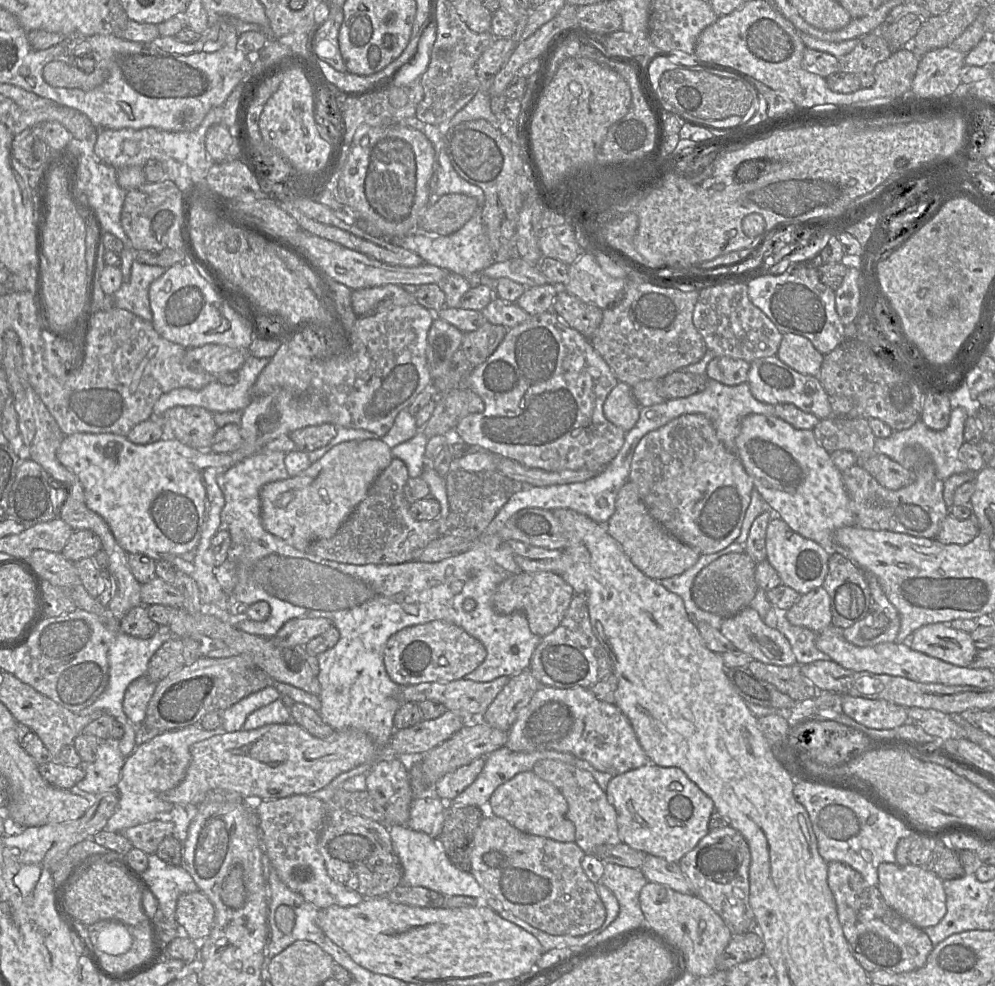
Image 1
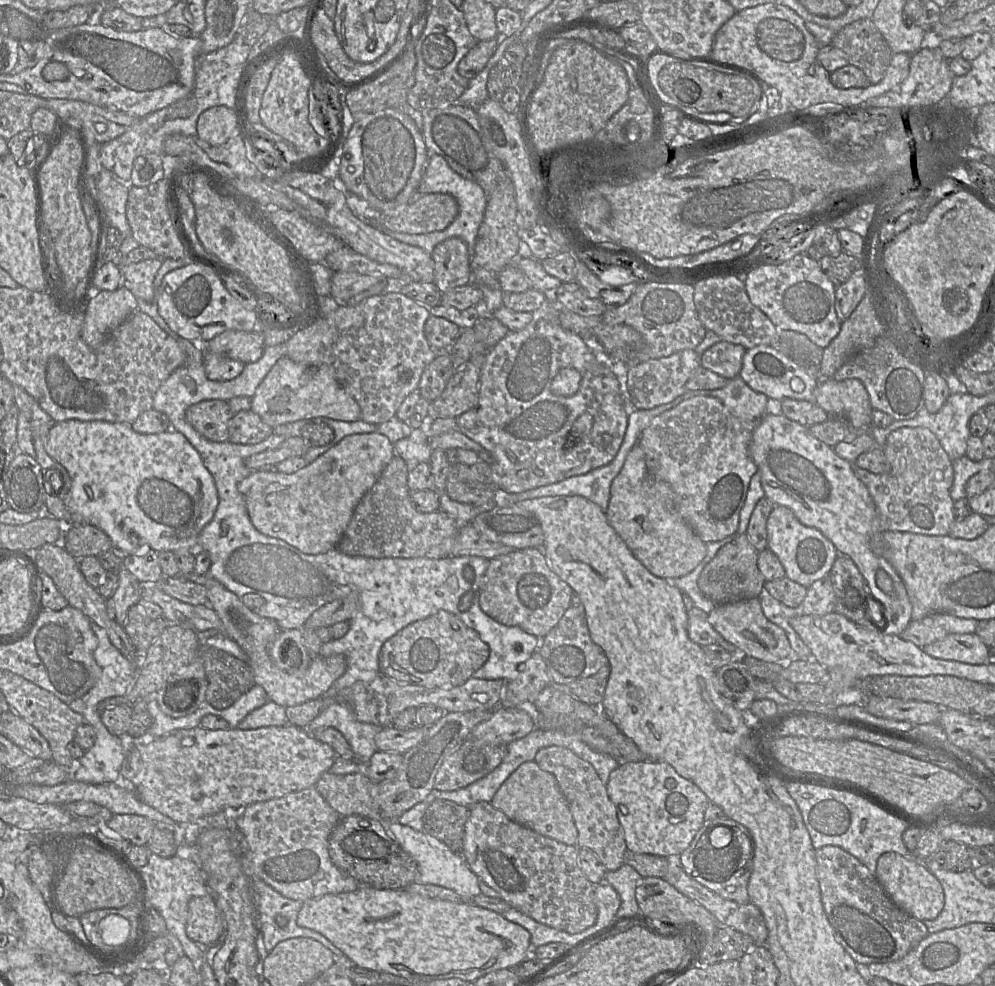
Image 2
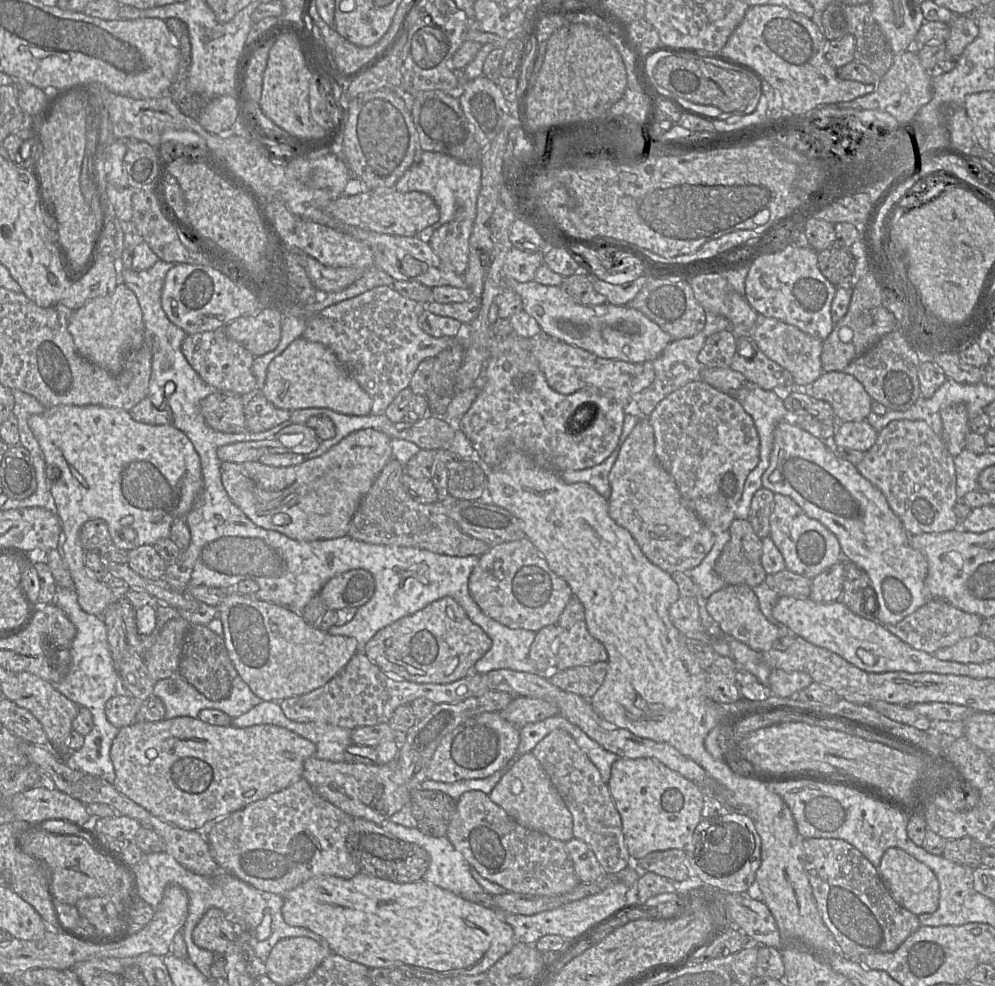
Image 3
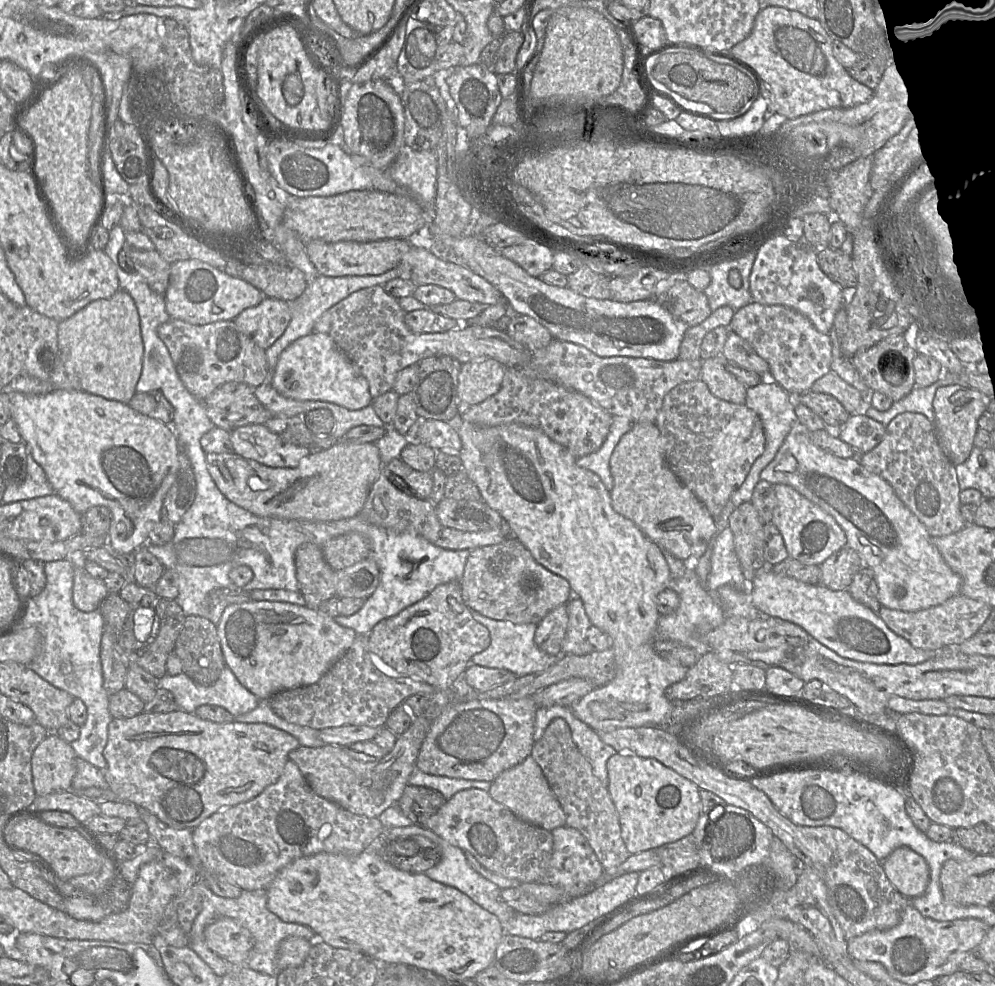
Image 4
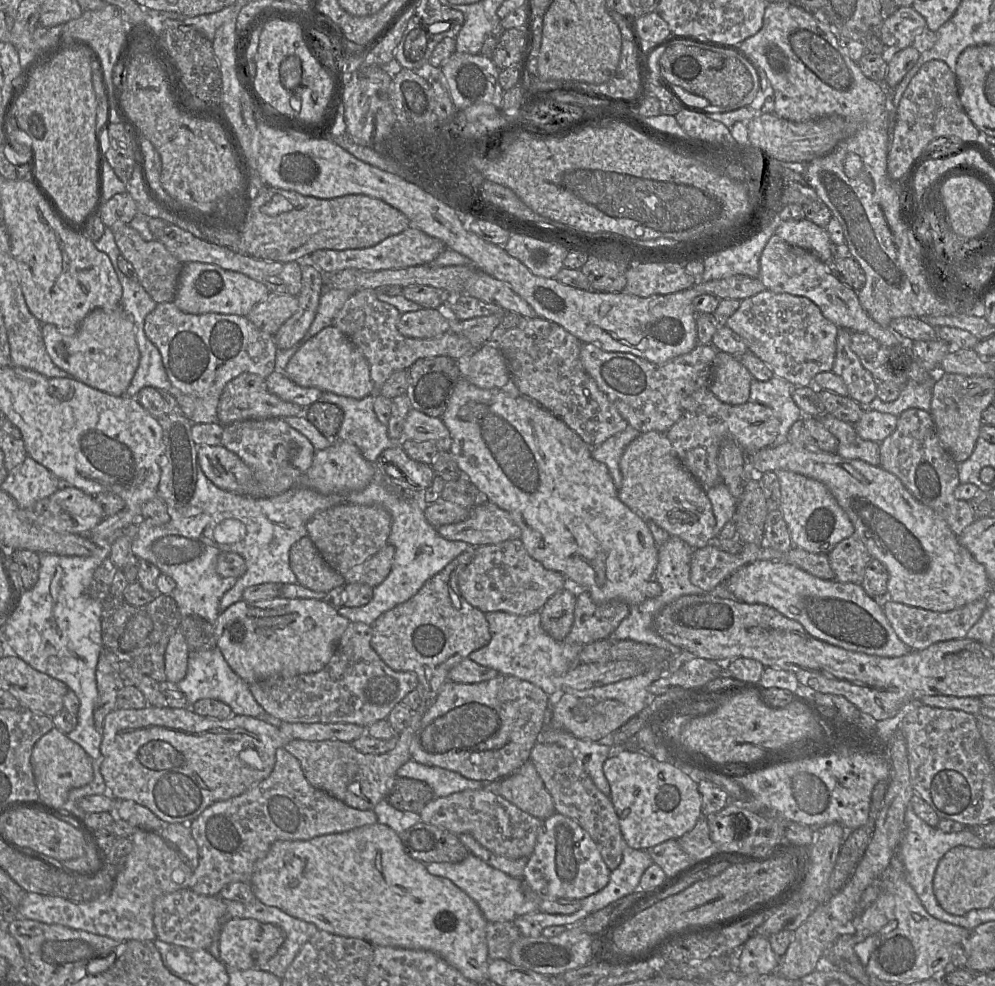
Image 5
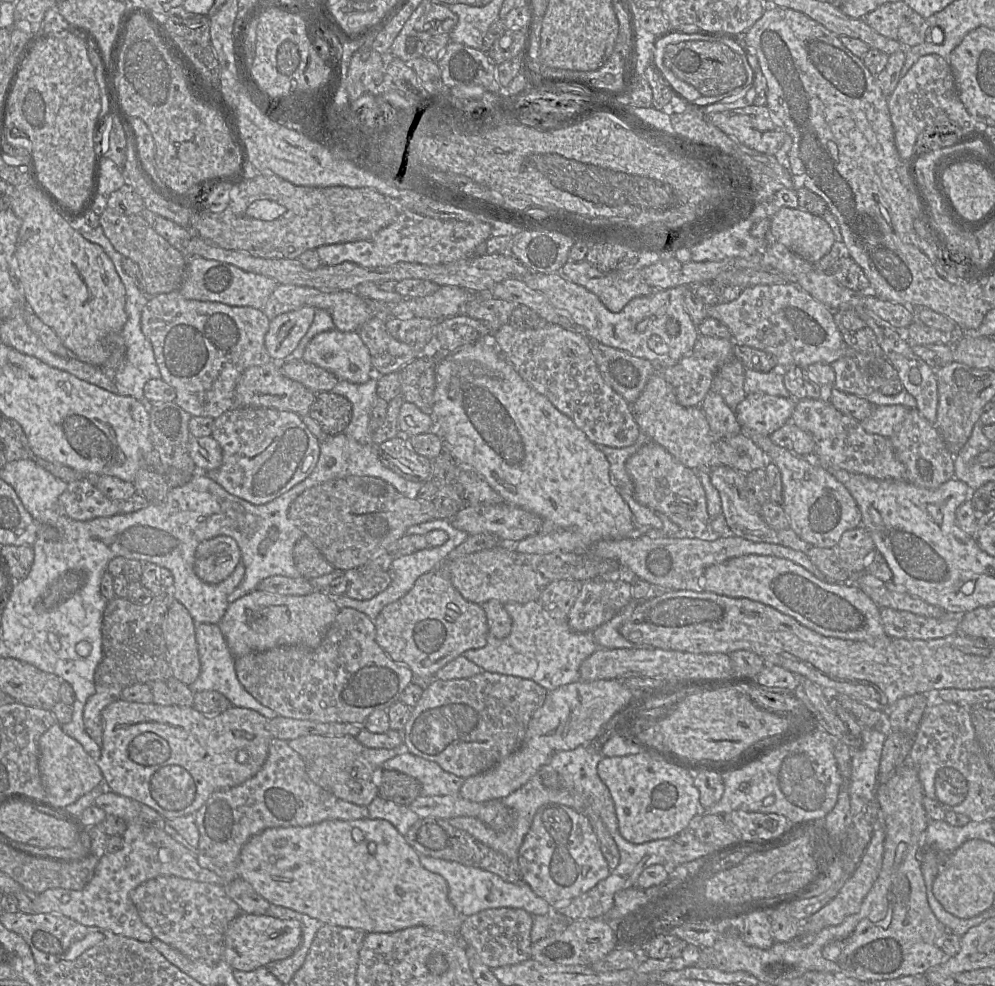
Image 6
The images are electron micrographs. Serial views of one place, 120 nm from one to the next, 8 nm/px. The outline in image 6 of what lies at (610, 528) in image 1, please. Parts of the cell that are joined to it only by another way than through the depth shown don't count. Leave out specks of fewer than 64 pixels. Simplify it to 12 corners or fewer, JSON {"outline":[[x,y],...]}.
{"outline":[[653,441],[625,467],[639,504],[707,535],[695,470]]}

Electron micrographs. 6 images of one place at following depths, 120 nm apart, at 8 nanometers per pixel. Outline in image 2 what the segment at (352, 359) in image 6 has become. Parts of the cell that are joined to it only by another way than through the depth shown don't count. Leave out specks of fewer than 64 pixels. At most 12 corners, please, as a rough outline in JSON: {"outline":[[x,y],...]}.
{"outline":[[286,355],[251,397],[273,428],[361,419],[330,368]]}

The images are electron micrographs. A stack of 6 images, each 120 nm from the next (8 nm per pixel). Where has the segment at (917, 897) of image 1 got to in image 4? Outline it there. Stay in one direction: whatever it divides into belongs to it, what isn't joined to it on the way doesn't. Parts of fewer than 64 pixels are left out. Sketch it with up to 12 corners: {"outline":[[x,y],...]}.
{"outline":[[907,846],[882,862],[888,880],[904,897],[925,893],[928,864]]}

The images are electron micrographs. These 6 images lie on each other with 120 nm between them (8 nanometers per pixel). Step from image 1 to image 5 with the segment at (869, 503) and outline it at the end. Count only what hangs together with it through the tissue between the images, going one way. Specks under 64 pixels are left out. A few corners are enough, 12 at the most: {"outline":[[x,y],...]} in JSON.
{"outline":[[911,408],[880,467],[956,536],[976,520],[929,412]]}

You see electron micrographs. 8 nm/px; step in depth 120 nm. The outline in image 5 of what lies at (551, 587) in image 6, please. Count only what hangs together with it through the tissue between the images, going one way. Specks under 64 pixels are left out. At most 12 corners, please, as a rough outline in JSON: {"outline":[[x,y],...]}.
{"outline":[[562,589],[540,610],[545,633],[563,642],[574,621],[576,595]]}

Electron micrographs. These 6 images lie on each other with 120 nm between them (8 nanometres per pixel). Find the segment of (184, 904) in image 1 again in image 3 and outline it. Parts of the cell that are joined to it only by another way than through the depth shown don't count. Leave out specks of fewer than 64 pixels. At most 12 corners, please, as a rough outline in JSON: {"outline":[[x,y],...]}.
{"outline":[[208,909],[192,932],[193,942],[215,955],[236,938],[235,923]]}

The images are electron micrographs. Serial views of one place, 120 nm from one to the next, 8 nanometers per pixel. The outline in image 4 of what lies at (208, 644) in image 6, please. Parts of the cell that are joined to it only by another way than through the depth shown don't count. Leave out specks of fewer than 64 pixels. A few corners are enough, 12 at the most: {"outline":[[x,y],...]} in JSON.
{"outline":[[226,666],[210,686],[185,673],[165,675],[180,710],[195,713],[215,705],[234,717],[253,711],[260,699]]}

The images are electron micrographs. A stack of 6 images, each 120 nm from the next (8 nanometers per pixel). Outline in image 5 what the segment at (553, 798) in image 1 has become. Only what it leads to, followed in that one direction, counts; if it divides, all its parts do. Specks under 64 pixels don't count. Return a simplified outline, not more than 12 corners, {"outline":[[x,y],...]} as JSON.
{"outline":[[530,759],[497,794],[542,821],[553,799]]}

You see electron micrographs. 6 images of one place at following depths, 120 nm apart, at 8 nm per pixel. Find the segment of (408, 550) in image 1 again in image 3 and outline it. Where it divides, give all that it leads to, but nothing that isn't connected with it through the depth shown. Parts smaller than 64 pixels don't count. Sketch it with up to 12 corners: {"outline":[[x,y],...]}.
{"outline":[[391,458],[361,499],[348,536],[448,556],[490,546],[441,502],[405,492]]}

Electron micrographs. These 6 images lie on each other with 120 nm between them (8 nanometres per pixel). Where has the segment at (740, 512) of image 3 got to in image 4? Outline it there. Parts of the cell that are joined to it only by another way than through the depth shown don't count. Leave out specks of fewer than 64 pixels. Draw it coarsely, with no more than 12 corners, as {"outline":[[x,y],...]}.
{"outline":[[773,379],[747,388],[745,405],[765,432],[763,453],[718,517],[717,534],[733,510],[751,500],[761,471],[796,427],[795,396]]}

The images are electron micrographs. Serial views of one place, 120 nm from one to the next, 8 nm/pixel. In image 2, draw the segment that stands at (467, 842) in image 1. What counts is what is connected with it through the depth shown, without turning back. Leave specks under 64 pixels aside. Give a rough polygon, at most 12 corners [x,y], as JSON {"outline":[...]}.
{"outline":[[430,799],[425,833],[463,857],[470,808]]}

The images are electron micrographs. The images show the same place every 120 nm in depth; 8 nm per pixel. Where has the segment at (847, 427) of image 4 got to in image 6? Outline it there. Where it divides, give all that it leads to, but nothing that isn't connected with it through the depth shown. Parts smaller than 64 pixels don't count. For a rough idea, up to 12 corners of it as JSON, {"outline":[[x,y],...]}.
{"outline":[[875,407],[861,421],[864,430],[891,438],[909,408]]}

